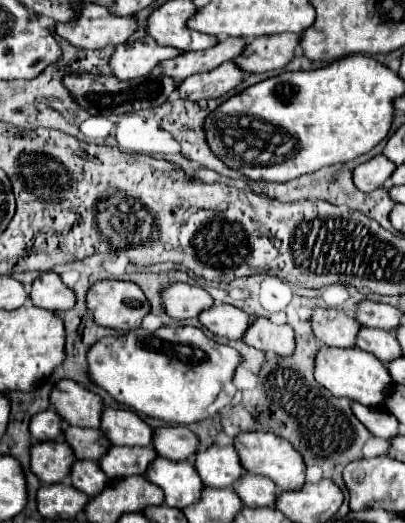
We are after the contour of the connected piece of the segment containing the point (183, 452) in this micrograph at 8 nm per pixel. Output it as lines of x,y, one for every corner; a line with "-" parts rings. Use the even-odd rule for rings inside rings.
156,427
152,447
166,459
190,459
198,451
198,437
188,427

